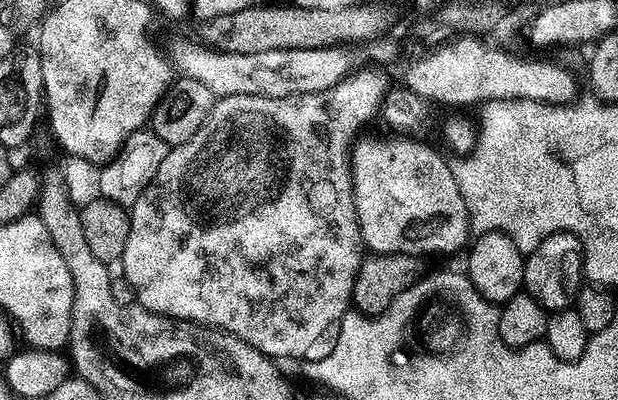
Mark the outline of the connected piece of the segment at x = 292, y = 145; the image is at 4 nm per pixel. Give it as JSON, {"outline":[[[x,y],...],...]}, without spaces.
{"outline":[[[365,69],[354,71],[348,78],[323,92],[278,98],[236,94],[214,101],[207,120],[203,120],[203,128],[199,128],[191,140],[169,149],[163,164],[159,164],[159,172],[155,172],[151,184],[147,184],[139,200],[135,200],[129,210],[127,248],[123,248],[119,266],[122,266],[120,269],[123,275],[134,286],[134,295],[140,305],[156,314],[217,327],[246,341],[251,348],[272,360],[303,357],[329,329],[330,333],[340,323],[350,309],[353,281],[356,280],[363,259],[361,229],[355,212],[351,151],[358,137],[357,129],[378,115],[381,103],[391,88],[391,83],[377,71],[380,69]]]}

